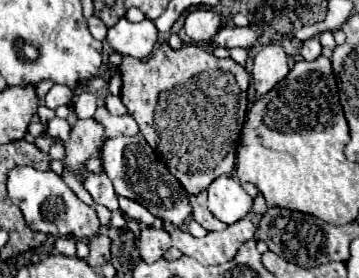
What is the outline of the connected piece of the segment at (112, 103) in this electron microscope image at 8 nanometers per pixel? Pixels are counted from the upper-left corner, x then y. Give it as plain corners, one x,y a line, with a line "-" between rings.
108,95
108,97
106,97
106,109
108,109
112,115
126,115
126,107
124,107
124,103
120,101
118,95

